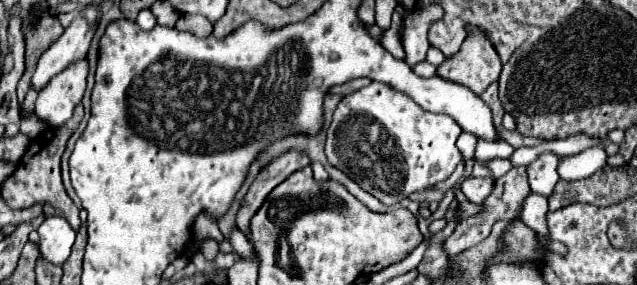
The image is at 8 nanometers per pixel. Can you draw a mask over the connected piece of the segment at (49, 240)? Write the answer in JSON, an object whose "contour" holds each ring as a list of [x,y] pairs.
{"contour":[[[48,216],[40,228],[38,228],[38,234],[40,234],[40,254],[44,260],[48,260],[50,264],[56,264],[56,266],[62,266],[68,256],[70,256],[70,250],[74,246],[74,240],[76,240],[76,230],[68,224],[66,218],[62,216]]]}

